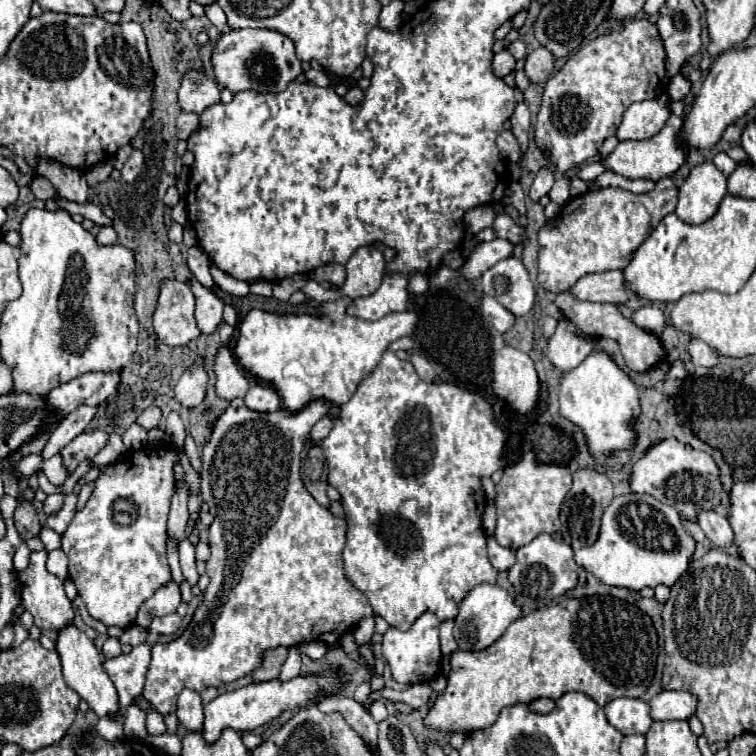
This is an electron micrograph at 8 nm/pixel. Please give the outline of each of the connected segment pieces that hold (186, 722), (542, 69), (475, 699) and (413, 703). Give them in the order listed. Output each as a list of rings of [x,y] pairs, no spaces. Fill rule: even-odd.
[[[184,689],[178,695],[178,711],[176,711],[180,723],[190,729],[190,731],[198,731],[202,729],[202,721],[204,721],[204,705],[200,699],[200,693],[194,689]]]
[[[538,47],[526,57],[524,69],[532,83],[544,83],[552,75],[554,63],[556,63],[556,57],[552,55],[552,51],[548,51],[546,47]]]
[[[568,597],[556,605],[536,609],[516,619],[494,645],[482,651],[456,651],[450,657],[450,675],[446,691],[434,701],[424,723],[434,729],[472,733],[490,727],[502,709],[516,703],[530,703],[540,697],[558,699],[568,691],[582,691],[598,705],[616,697],[640,697],[654,679],[658,659],[658,635],[652,619],[634,603],[612,597]]]
[[[416,683],[416,685],[410,685],[406,691],[392,691],[391,688],[384,687],[380,691],[373,692],[372,701],[381,700],[381,699],[390,699],[390,701],[404,701],[408,703],[410,707],[414,709],[420,709],[424,707],[430,697],[432,697],[432,689],[430,685],[426,683]]]

